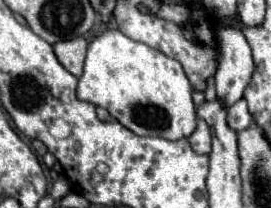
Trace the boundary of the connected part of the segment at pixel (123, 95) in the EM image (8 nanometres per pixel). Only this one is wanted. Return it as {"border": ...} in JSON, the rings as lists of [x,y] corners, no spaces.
{"border":[[[106,30],[88,44],[84,74],[80,76],[76,94],[80,100],[106,108],[112,118],[138,136],[180,140],[196,130],[192,84],[180,62],[124,36],[120,30]]]}

